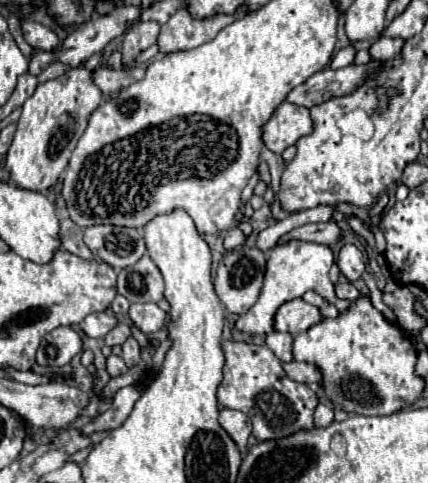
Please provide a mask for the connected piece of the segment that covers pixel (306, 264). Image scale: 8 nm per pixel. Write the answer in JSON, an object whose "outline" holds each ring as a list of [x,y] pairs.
{"outline":[[[290,240],[284,244],[276,244],[270,252],[268,252],[268,266],[266,266],[266,276],[264,276],[264,286],[262,286],[262,294],[258,298],[258,302],[238,318],[238,330],[248,332],[248,334],[268,334],[272,332],[272,322],[274,322],[274,314],[276,310],[292,300],[292,298],[300,298],[304,292],[314,290],[316,294],[320,294],[326,302],[336,304],[338,310],[346,310],[350,306],[350,302],[340,300],[334,292],[334,284],[328,278],[330,266],[334,262],[334,254],[330,250],[330,246],[324,244],[314,244],[314,242],[302,242],[302,240]]]}

